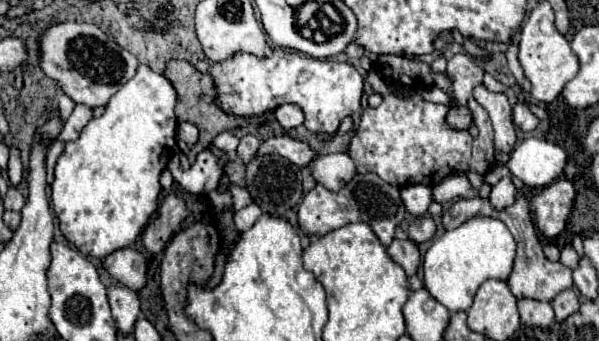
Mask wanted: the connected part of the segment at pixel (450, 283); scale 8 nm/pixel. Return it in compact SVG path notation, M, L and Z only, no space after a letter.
M471 218L455 230L437 238L425 254L423 272L429 294L449 308L449 312L467 310L473 304L479 284L487 278L507 280L515 258L515 242L507 226L493 218Z

